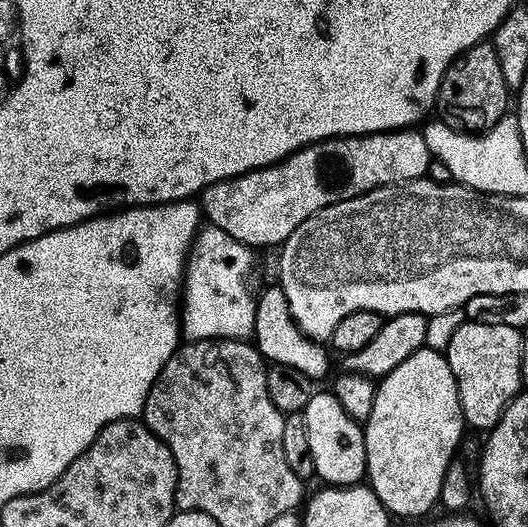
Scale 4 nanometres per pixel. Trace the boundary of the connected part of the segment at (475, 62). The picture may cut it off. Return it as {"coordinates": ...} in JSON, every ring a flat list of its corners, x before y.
{"coordinates":[[490,42,473,45,469,51,462,52,445,70,439,83,437,116,454,132,482,134,508,111,505,77,501,75,501,62,497,62,495,48]]}

